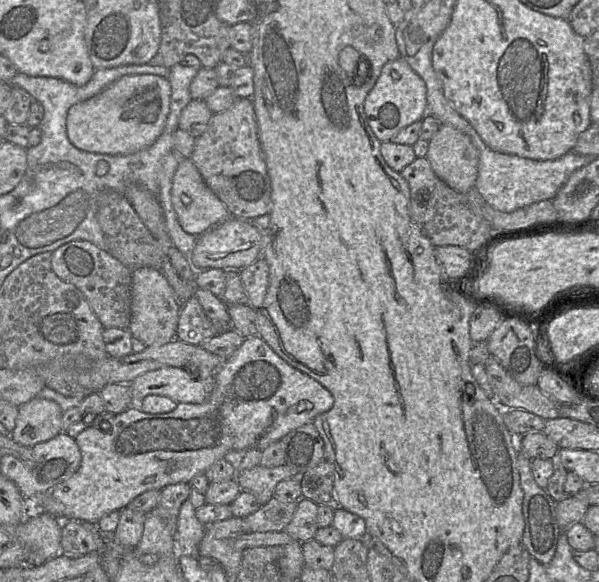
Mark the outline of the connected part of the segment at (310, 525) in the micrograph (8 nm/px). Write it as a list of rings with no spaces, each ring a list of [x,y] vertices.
[[[301,497],[297,501],[293,518],[284,531],[301,543],[314,539],[314,535],[319,528],[316,520],[317,510],[318,505],[315,502]]]

